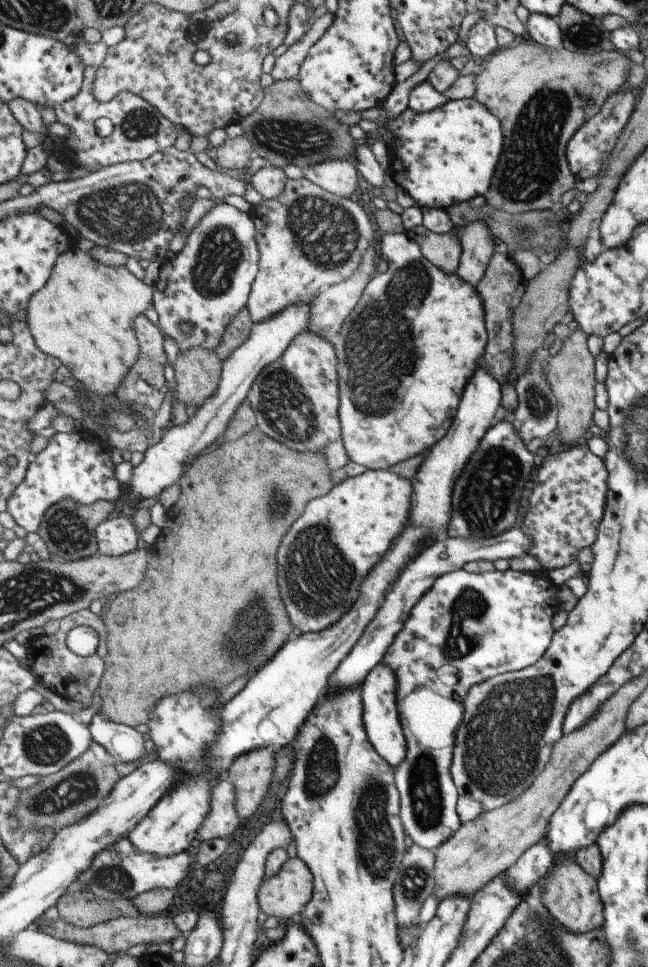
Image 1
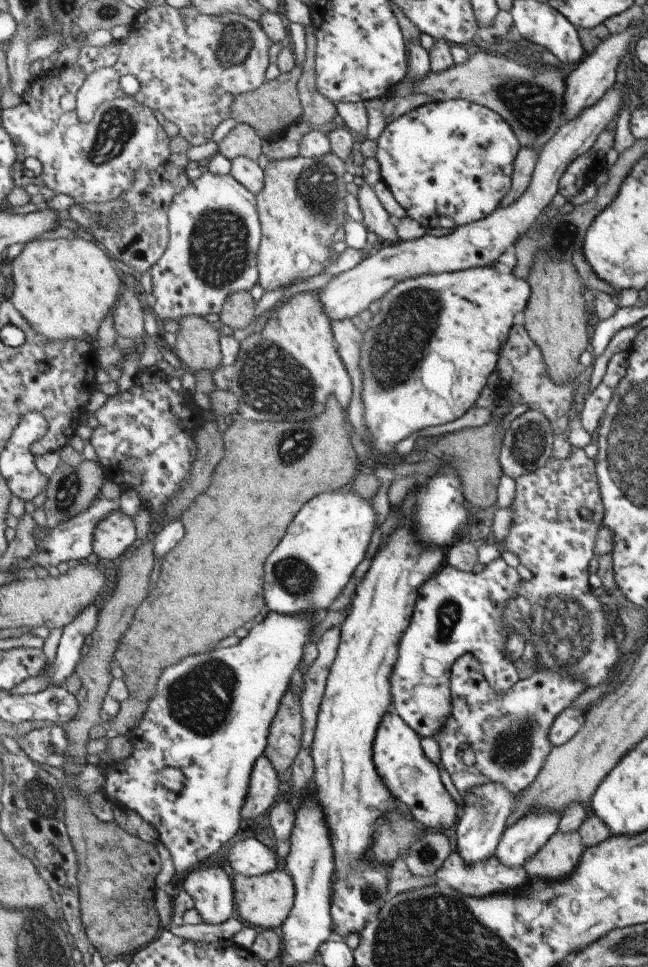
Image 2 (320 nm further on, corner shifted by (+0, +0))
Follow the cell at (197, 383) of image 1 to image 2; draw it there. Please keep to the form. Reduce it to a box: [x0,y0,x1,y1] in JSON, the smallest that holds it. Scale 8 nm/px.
[174,315,223,372]

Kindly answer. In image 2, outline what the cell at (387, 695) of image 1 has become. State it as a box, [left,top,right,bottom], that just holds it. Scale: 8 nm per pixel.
[374,710,461,835]

